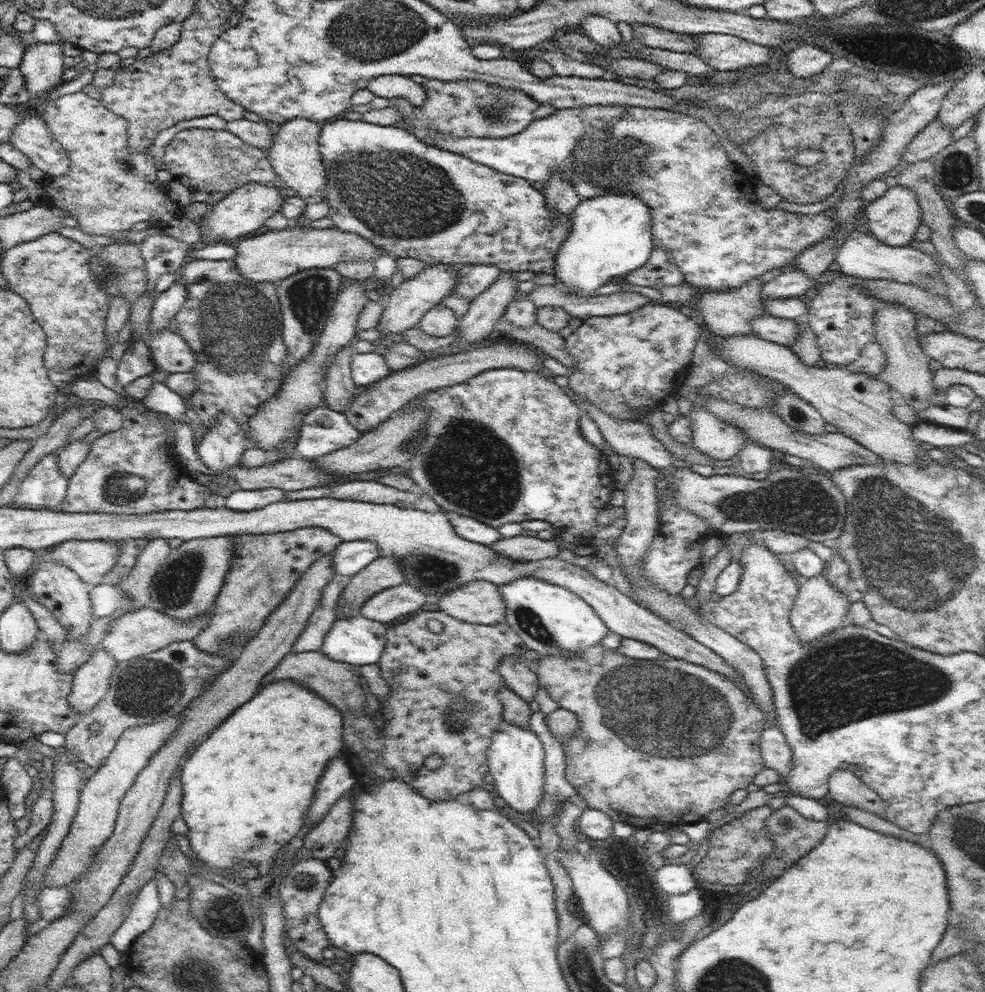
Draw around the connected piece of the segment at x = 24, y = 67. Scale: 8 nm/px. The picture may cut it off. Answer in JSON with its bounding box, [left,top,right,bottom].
[17,42,64,98]

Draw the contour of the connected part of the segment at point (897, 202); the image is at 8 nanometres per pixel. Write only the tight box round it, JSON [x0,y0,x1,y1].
[862,186,922,246]

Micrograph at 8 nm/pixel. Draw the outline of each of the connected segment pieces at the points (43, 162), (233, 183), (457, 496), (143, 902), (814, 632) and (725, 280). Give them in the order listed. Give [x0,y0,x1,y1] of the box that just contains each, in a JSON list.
[[10,114,70,177],[163,128,287,197],[409,368,625,550],[110,875,161,954],[789,572,850,645],[428,104,838,291]]

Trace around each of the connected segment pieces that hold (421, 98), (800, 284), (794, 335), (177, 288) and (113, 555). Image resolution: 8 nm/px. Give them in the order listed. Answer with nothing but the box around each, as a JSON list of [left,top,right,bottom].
[[368,74,426,107],[762,269,824,301],[752,314,800,348],[150,279,188,332],[52,540,119,587]]

